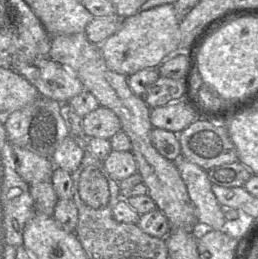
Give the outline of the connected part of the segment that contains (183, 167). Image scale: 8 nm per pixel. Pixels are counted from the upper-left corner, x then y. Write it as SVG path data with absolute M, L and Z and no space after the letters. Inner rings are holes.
M182 155L174 162L186 185L188 196L195 207L197 221L209 225L214 230L222 230L225 223L222 206L211 190L212 183L206 170L190 162Z

